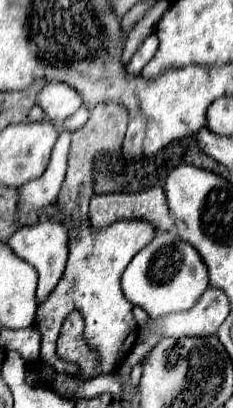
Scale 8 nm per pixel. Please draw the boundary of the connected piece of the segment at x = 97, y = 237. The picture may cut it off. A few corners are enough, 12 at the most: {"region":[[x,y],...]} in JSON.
{"region":[[141,219],[71,233],[63,279],[39,307],[41,361],[71,311],[103,373],[137,339],[121,291],[129,261],[153,241]]}

